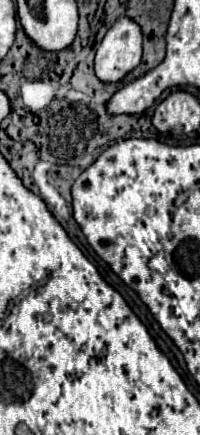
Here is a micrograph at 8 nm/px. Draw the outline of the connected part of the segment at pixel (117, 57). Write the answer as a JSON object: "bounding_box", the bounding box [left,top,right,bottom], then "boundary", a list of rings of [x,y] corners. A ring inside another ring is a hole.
{"bounding_box":[95,16,143,82],"boundary":[[[123,16],[105,34],[95,54],[95,74],[103,82],[119,82],[141,62],[143,34],[135,20]]]}

